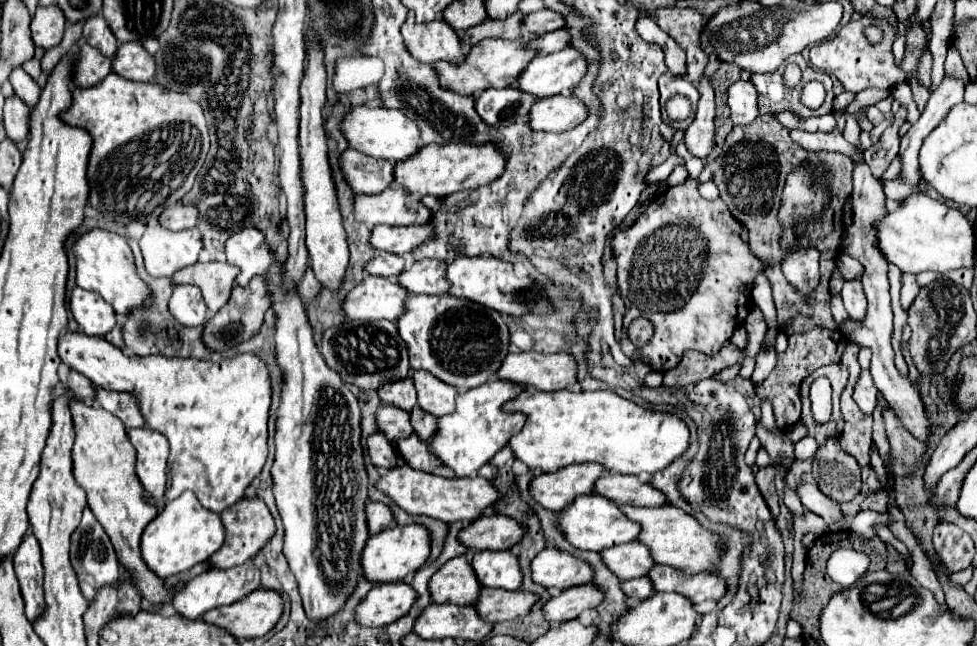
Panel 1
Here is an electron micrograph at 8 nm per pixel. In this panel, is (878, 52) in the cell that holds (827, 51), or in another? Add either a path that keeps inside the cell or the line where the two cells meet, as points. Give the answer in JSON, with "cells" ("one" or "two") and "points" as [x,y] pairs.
{"cells":"one","points":[[847,56],[865,53]]}

